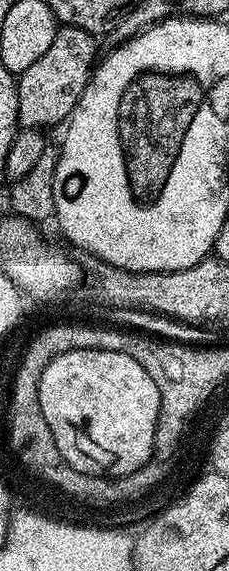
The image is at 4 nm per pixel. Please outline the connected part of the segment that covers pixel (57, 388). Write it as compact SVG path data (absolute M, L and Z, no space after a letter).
M77 349L64 355L56 355L40 379L40 411L52 430L52 439L60 447L60 455L76 467L92 476L122 478L134 473L151 460L154 453L154 432L158 418L158 388L140 363L132 355L99 349Z

